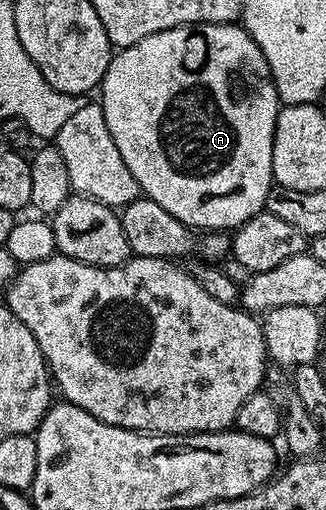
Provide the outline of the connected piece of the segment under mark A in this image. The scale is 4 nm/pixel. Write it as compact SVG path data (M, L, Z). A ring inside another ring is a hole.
M198 22L190 26L176 26L173 30L163 30L146 36L133 46L117 49L106 68L106 76L98 87L98 101L104 109L106 128L110 128L110 136L114 136L114 144L118 147L118 152L122 152L122 160L126 168L130 168L130 176L134 176L134 180L139 184L143 197L154 200L154 204L162 204L162 208L166 208L170 216L182 220L182 224L200 232L232 232L267 207L268 193L272 191L274 185L272 137L282 99L276 91L272 73L266 64L266 56L262 56L262 48L254 44L254 40L245 32L243 25L227 22Z

